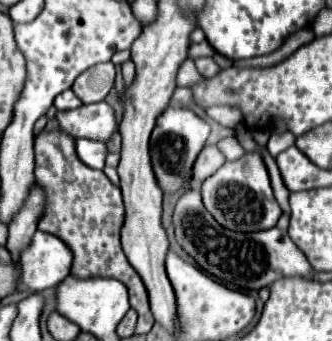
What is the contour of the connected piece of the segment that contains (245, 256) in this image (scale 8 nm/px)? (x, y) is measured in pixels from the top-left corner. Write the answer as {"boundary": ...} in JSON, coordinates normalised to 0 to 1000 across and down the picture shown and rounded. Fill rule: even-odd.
{"boundary":[[[569,551],[539,581],[521,622],[527,698],[539,721],[630,804],[648,815],[708,833],[732,850],[786,850],[816,839],[852,809],[913,809],[943,815],[943,786],[913,751],[913,739],[883,716],[864,680],[846,674],[792,674],[768,686],[696,680],[654,657],[654,645],[611,610],[605,557]]]}

